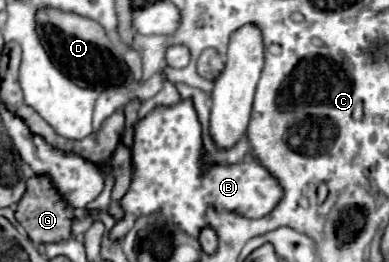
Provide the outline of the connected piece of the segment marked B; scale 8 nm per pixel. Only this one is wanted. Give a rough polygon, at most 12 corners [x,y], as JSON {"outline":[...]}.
{"outline":[[190,100],[136,126],[124,220],[156,210],[190,236],[206,208],[262,218],[282,188],[258,160],[200,172]]}

